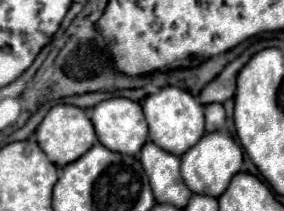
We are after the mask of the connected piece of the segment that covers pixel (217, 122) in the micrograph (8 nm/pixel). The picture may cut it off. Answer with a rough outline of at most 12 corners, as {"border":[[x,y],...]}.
{"border":[[206,105],[206,131],[224,127],[224,107]]}

